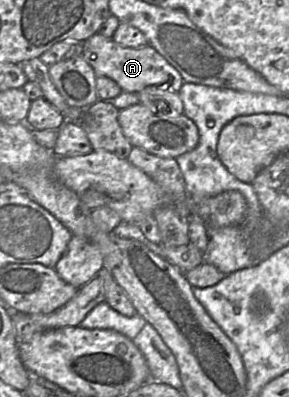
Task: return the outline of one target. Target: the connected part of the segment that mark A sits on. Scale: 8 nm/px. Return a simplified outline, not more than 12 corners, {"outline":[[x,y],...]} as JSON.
{"outline":[[96,33],[82,56],[125,92],[178,93],[178,71],[149,45],[124,47]]}

